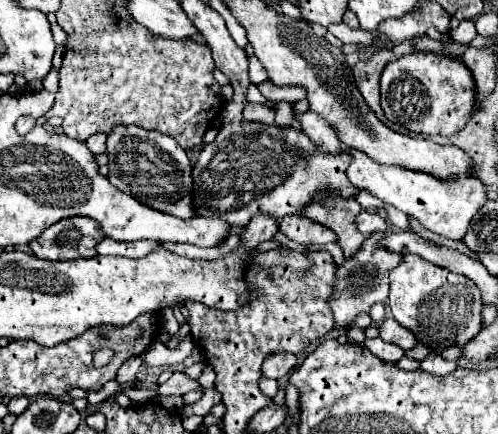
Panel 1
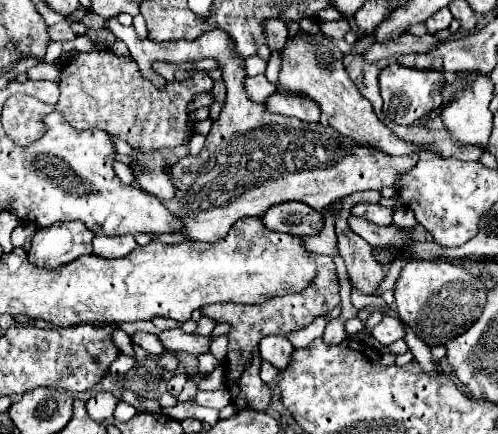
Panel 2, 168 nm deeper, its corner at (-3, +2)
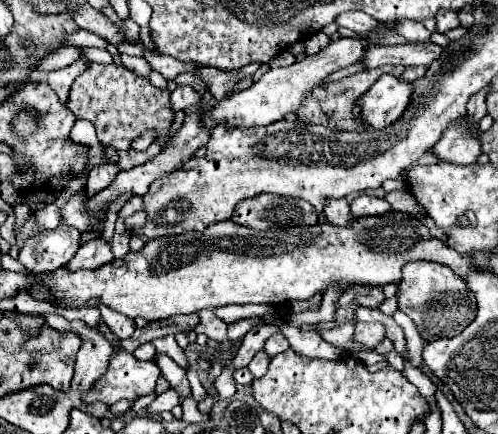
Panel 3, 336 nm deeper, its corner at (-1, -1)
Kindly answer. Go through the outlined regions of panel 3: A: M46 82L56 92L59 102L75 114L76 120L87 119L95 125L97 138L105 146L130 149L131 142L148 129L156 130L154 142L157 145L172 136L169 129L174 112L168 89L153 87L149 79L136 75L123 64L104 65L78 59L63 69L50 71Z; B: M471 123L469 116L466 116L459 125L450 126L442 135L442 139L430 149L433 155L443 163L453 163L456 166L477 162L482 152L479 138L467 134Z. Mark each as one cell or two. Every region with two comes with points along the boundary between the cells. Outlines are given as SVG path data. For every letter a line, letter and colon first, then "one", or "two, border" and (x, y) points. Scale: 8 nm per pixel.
A: two, border (92, 64), (73, 81), (65, 103), (66, 105)
B: one

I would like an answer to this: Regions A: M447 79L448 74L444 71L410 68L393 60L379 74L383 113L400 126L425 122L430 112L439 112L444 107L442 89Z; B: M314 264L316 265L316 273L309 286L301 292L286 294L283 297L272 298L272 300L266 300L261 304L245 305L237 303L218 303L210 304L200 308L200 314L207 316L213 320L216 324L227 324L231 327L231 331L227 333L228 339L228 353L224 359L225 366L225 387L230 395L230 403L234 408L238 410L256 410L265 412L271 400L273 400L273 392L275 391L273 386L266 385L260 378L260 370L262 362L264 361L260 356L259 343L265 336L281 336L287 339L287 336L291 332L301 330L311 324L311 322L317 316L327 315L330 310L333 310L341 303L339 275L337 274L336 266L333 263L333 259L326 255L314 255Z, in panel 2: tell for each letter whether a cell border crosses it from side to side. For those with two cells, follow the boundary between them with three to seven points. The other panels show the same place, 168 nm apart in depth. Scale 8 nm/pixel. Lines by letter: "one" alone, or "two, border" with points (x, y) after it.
A: one
B: one

